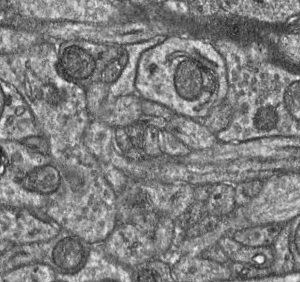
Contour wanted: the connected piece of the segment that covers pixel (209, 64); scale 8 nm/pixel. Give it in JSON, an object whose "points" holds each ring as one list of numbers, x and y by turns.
{"points":[[193,35,169,36,141,54,135,87,141,99,164,105,176,115,202,121,214,105,226,99,226,63,210,38,197,38]]}

